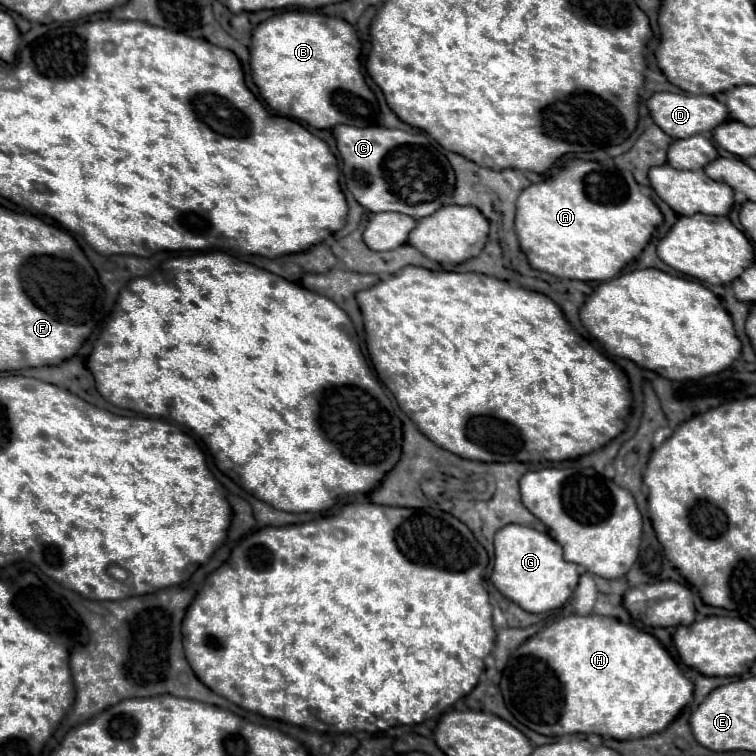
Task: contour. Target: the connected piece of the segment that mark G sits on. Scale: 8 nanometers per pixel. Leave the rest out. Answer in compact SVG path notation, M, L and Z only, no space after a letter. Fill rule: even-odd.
M508 524L496 532L490 580L504 598L512 600L526 612L548 612L560 608L572 596L578 576L578 566L564 560L562 546L548 534L520 524Z

